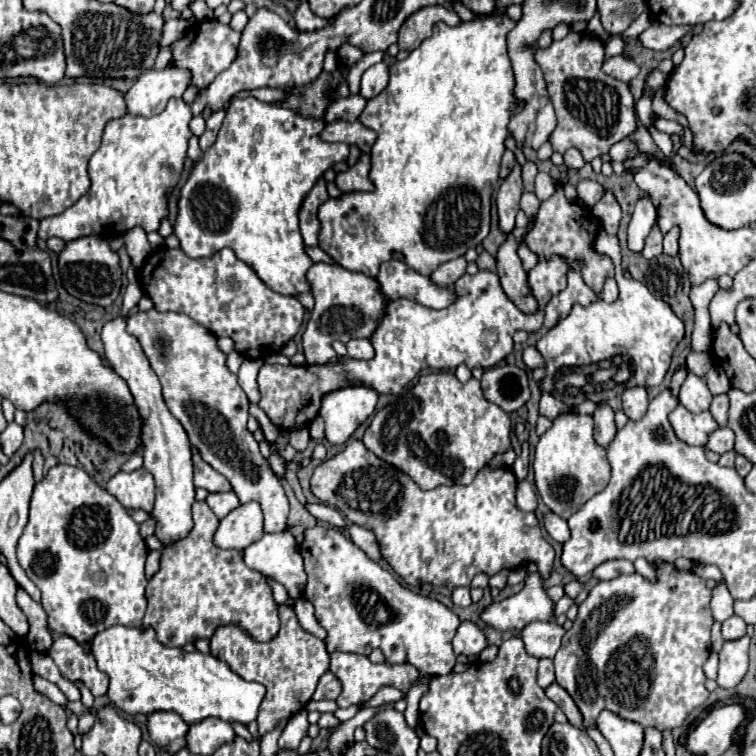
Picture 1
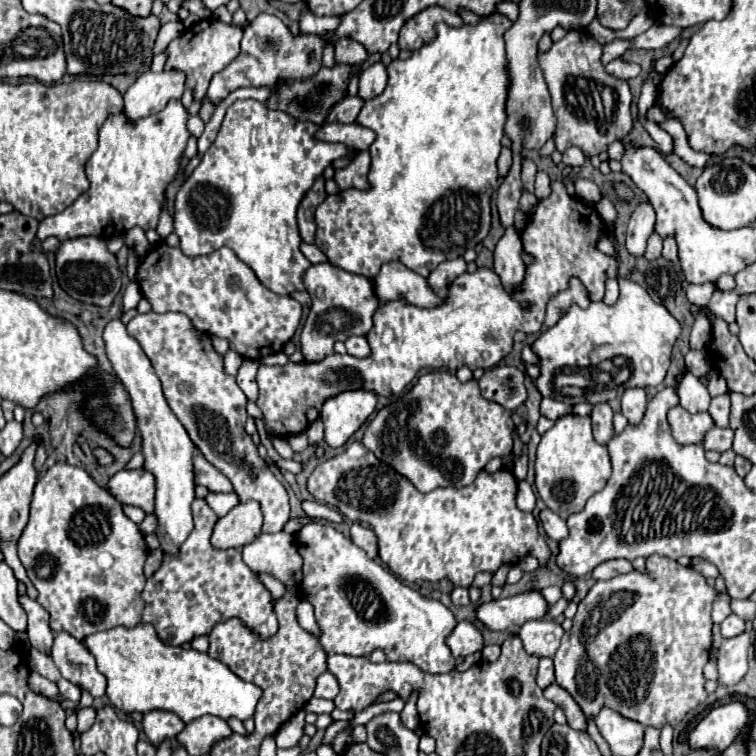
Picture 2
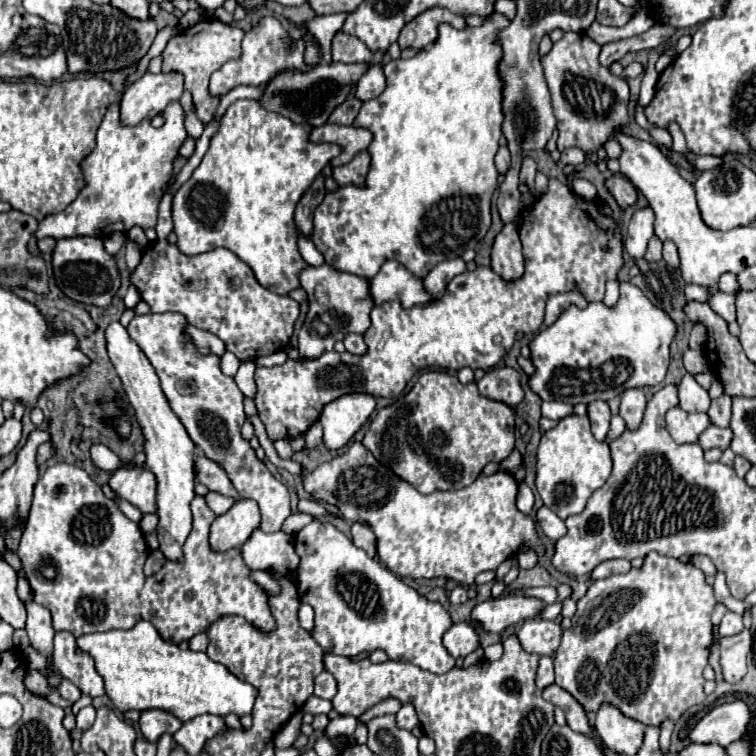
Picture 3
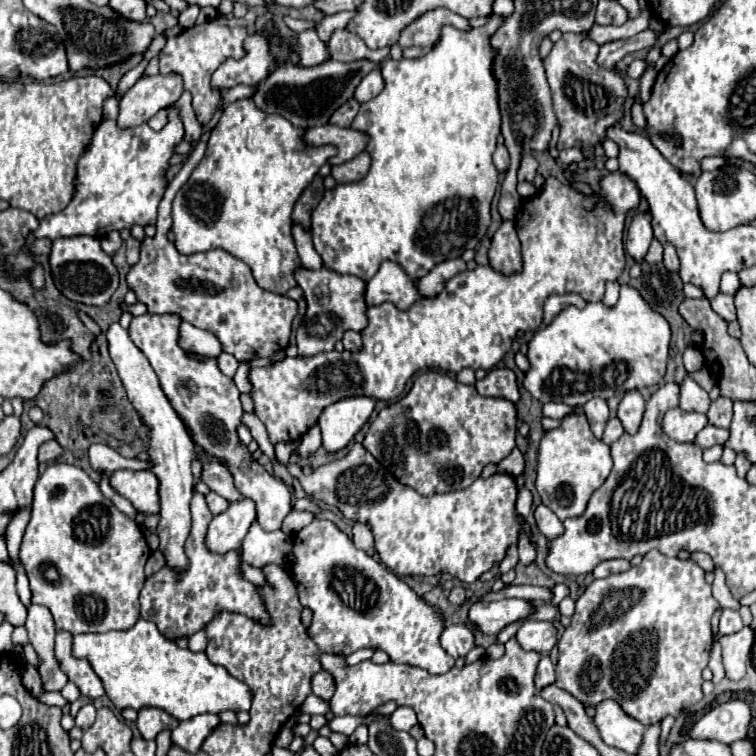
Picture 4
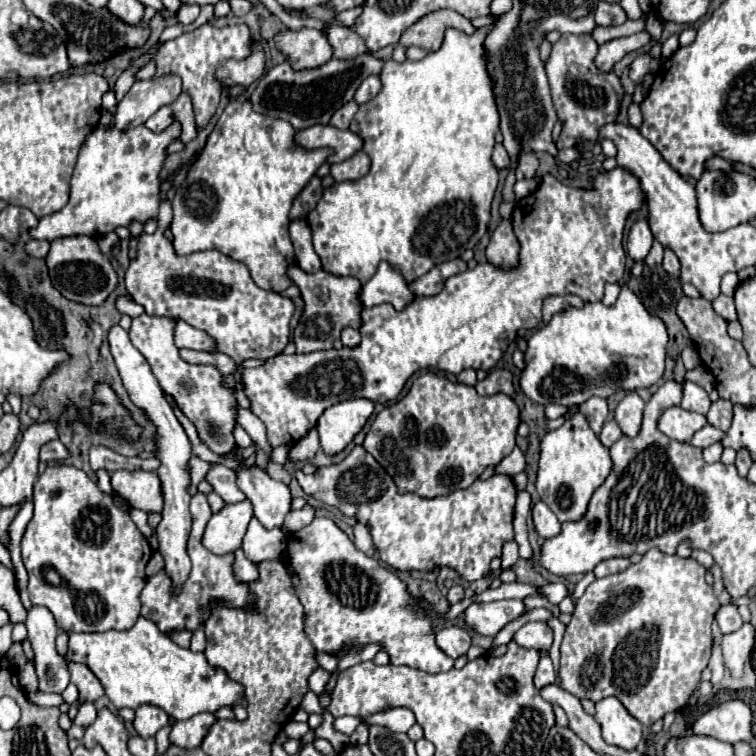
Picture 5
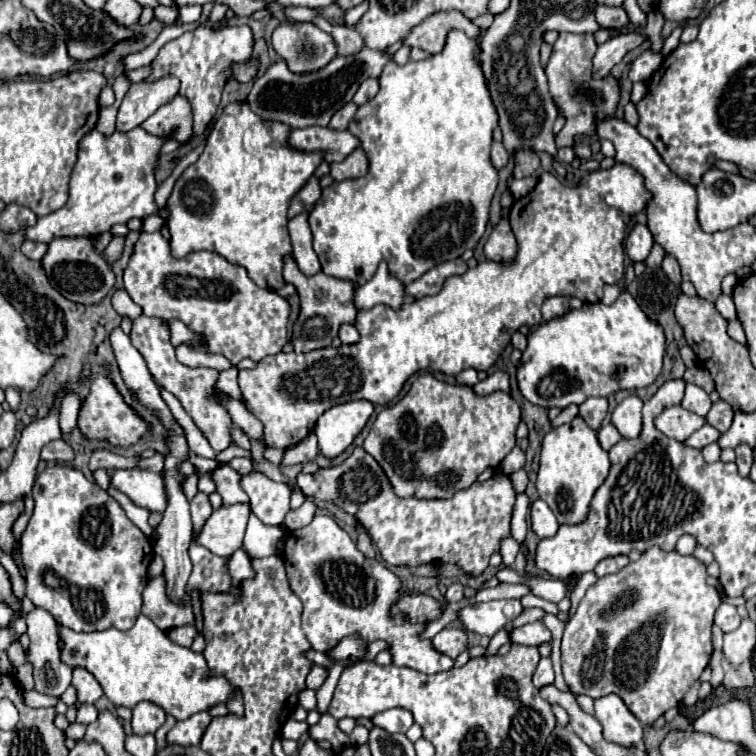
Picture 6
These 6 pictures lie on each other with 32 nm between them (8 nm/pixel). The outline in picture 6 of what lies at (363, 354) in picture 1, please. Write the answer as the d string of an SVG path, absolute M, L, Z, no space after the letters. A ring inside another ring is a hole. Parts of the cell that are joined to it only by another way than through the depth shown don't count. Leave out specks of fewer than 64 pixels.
M344 324L340 328L340 340L342 340L342 344L356 344L360 340L360 334L358 334L358 330L354 326Z

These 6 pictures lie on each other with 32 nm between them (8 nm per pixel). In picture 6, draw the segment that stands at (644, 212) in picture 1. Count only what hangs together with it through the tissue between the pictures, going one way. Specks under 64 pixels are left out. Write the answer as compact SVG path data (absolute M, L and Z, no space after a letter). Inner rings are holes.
M636 224L626 238L626 254L632 262L644 262L652 250L652 234L646 224Z

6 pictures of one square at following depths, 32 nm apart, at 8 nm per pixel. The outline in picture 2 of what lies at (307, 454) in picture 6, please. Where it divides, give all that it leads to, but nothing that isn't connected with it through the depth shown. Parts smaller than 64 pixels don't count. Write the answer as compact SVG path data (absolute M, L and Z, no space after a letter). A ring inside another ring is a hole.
M318 418L308 426L308 440L310 444L318 444L322 442L322 438L324 438L324 426L322 426L322 420Z

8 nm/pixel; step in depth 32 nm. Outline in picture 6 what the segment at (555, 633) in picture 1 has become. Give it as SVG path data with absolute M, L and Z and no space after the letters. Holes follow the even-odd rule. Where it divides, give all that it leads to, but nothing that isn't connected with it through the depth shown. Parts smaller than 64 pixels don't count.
M532 622L532 624L524 624L522 628L512 630L510 634L514 644L522 644L522 646L540 646L540 644L548 644L552 640L550 630L542 624L542 622Z

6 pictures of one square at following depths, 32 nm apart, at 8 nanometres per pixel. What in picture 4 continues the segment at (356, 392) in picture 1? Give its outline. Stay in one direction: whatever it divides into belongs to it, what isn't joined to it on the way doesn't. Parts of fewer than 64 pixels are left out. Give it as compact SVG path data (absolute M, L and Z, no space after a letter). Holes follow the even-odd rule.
M350 396L324 408L318 424L322 426L322 444L328 452L342 450L374 412L374 398Z

